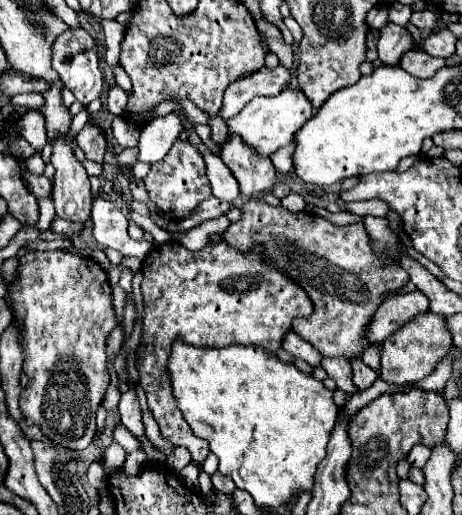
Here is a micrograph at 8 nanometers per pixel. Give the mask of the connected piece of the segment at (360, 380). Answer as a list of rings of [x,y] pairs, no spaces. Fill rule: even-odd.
[[[360,357],[352,359],[352,371],[354,371],[354,383],[358,389],[368,389],[378,379],[378,373],[370,369]]]

